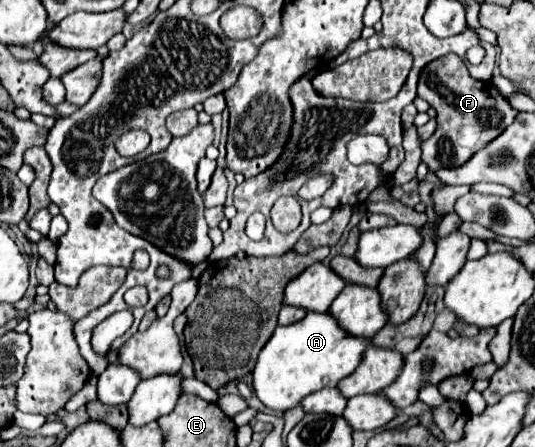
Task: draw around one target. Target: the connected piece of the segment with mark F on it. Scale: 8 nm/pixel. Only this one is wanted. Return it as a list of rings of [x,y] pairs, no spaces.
[[[453,53],[443,55],[423,67],[417,95],[437,111],[437,129],[427,141],[421,143],[421,161],[429,167],[429,171],[463,165],[477,149],[511,125],[517,115],[517,111],[507,103],[493,83],[475,81],[469,75],[463,59]]]

